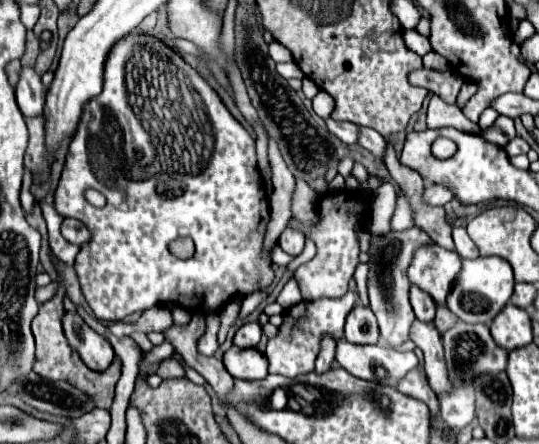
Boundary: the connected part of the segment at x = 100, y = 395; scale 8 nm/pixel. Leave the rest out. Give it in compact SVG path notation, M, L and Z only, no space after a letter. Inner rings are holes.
M58 273L56 281L58 281L58 293L46 305L40 305L40 311L34 317L34 321L32 321L32 329L34 329L32 333L34 333L34 339L36 339L36 359L34 359L34 367L32 369L36 373L44 375L46 379L54 379L54 381L66 379L68 383L74 383L78 389L94 395L96 407L110 409L112 399L114 399L114 387L116 387L116 383L120 379L120 359L114 359L114 363L102 375L90 371L82 363L80 353L74 347L70 347L70 343L68 343L68 339L64 335L64 327L62 327L62 319L64 319L64 313L66 313L66 309L64 309L66 287L64 287L64 279L62 279L60 273Z

